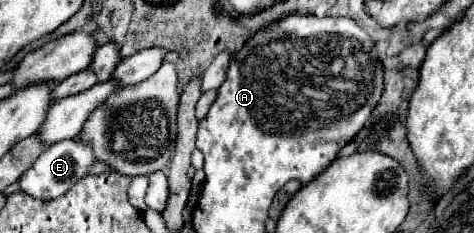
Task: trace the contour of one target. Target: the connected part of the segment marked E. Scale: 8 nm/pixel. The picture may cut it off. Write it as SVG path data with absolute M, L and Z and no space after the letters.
M73 138L73 140L63 140L57 142L49 148L45 148L39 158L33 162L33 166L29 170L25 170L19 178L19 188L21 192L39 198L39 200L53 200L61 194L65 194L75 182L79 182L83 176L87 176L89 166L95 164L95 156L93 150L89 146L85 146L81 140Z

